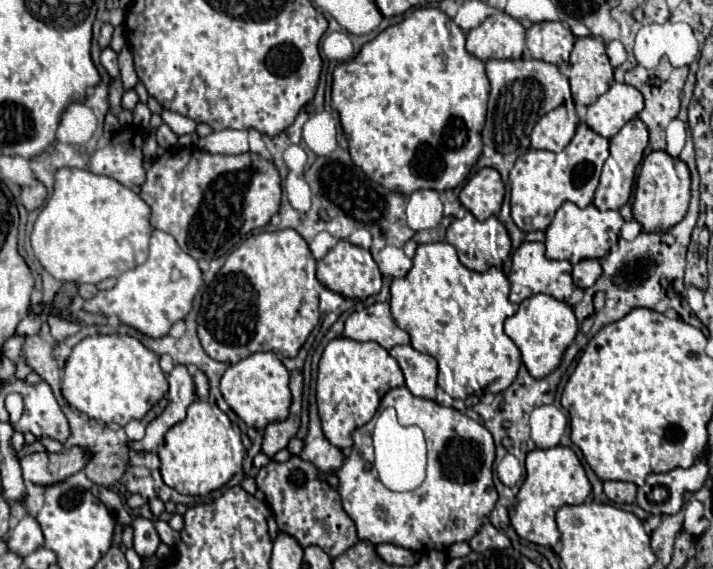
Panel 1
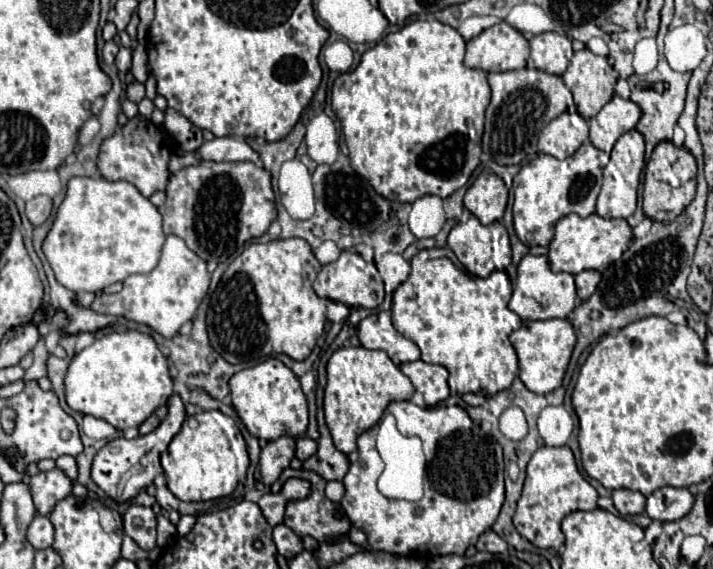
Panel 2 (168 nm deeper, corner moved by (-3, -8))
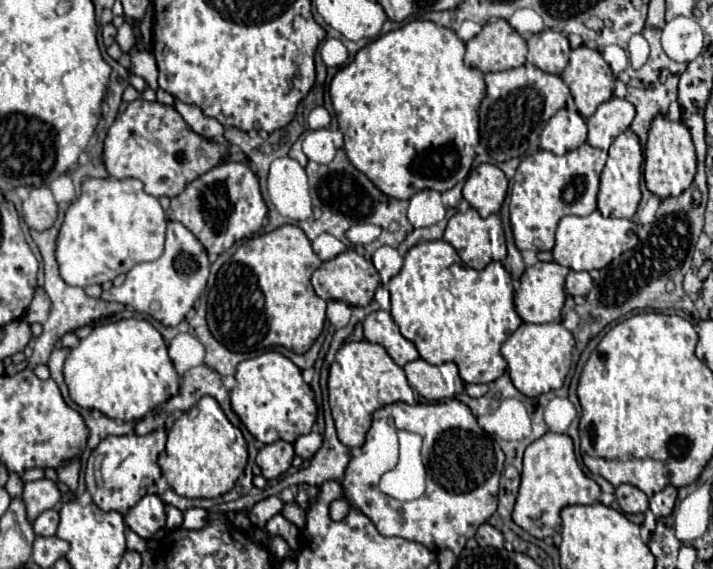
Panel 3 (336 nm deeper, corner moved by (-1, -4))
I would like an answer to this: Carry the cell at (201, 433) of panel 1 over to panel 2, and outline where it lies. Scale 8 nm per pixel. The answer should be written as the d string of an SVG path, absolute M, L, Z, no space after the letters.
M205 410L195 414L199 426L193 430L185 422L181 432L171 440L169 450L160 458L167 488L183 502L201 502L229 496L239 480L246 476L249 456L245 440L235 422L219 410Z

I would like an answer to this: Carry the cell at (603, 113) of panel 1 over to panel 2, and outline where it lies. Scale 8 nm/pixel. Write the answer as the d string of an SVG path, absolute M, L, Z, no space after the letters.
M613 96L599 114L589 118L589 138L591 144L603 152L611 152L615 142L629 130L637 126L641 118L641 108L633 100Z

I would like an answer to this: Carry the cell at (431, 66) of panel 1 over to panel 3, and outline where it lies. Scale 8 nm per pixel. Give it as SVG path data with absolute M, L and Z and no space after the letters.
M413 20L363 46L355 60L331 80L329 92L345 136L345 154L387 196L409 200L421 188L445 192L469 174L479 144L479 104L485 96L485 82L483 72L463 64L463 54L465 44L453 30Z

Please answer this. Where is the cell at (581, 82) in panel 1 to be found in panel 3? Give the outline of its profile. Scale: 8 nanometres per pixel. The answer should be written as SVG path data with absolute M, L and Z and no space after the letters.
M587 46L571 50L569 64L561 78L569 86L583 118L589 118L599 104L613 98L615 76L599 50L591 50Z

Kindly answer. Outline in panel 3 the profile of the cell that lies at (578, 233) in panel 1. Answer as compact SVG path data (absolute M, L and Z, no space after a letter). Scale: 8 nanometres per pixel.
M599 210L581 218L581 216L565 216L557 226L557 242L553 248L553 258L561 266L569 270L601 270L611 264L625 250L637 246L637 224L633 220L617 220L605 218Z

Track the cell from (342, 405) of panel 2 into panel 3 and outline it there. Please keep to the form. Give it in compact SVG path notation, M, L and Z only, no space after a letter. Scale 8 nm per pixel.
M361 340L361 342L345 342L329 370L329 404L337 426L339 440L349 446L363 446L365 436L371 428L371 416L375 410L393 404L405 402L413 404L413 390L405 378L401 366L397 366L391 356L379 344Z

